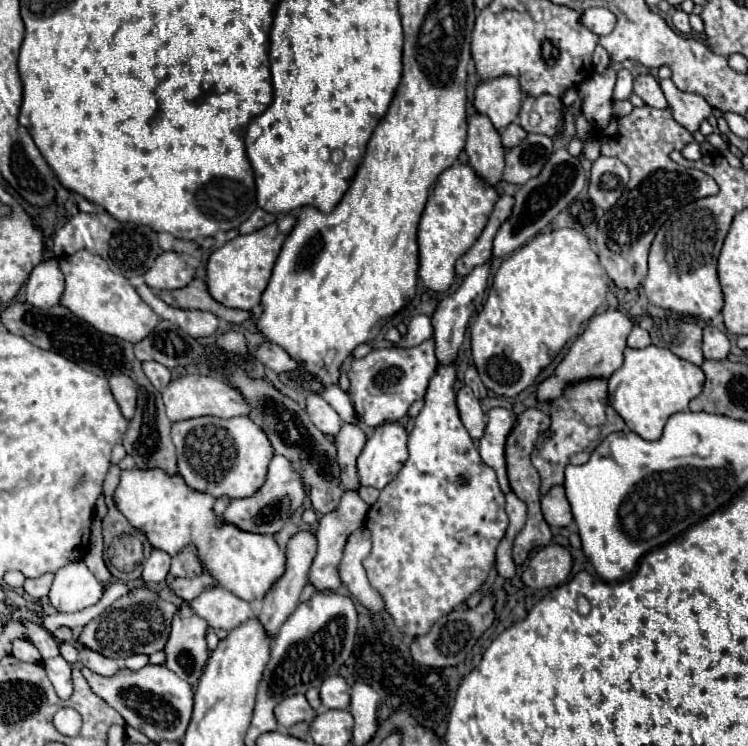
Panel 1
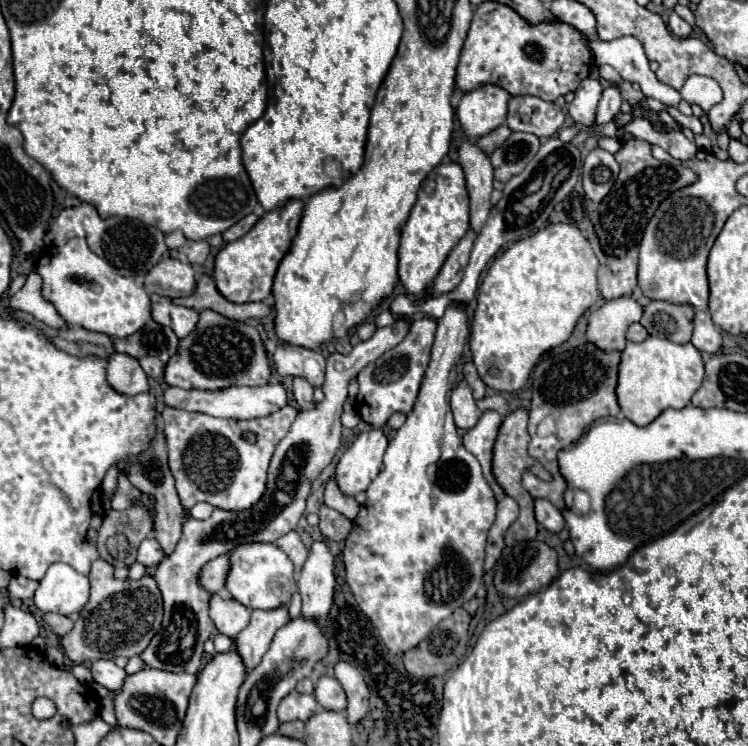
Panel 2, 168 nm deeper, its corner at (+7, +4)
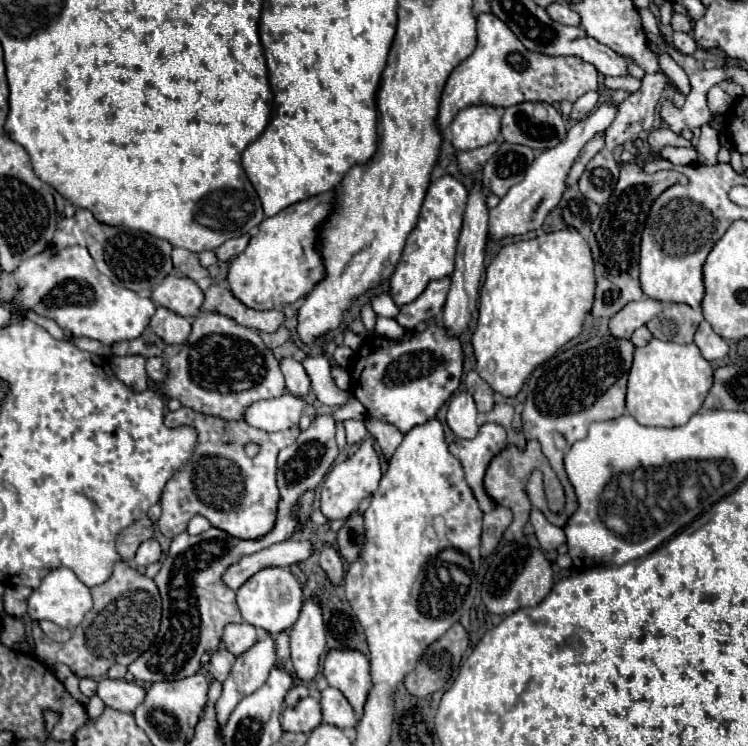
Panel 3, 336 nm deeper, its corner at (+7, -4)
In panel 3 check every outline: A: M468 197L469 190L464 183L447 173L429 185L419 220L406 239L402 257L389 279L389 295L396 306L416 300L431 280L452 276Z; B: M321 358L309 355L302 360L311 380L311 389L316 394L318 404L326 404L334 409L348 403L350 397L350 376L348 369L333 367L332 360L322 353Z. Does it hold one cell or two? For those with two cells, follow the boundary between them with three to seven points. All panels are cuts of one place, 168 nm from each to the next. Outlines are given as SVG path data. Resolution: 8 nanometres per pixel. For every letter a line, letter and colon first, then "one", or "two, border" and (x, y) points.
A: one
B: two, border (332, 366), (329, 370), (329, 375), (333, 381), (342, 389), (349, 391)

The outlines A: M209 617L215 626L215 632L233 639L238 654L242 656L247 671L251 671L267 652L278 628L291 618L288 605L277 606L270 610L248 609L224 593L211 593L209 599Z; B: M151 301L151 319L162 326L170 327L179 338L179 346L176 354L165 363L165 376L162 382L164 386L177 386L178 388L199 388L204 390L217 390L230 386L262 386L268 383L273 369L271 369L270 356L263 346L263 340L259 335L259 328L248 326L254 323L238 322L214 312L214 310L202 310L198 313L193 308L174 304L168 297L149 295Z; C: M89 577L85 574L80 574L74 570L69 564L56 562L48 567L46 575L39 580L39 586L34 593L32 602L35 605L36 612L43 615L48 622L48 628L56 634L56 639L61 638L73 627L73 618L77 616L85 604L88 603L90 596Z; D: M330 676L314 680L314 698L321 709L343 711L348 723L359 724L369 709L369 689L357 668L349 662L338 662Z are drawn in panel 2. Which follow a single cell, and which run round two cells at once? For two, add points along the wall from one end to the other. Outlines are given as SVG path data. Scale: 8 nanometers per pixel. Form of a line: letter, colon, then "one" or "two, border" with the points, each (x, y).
A: two, border (251, 609), (248, 623), (234, 639)
B: two, border (200, 313), (195, 328), (185, 337), (179, 339)
C: two, border (43, 615), (46, 612), (56, 612), (71, 617)
D: two, border (333, 673), (346, 696), (344, 711)

